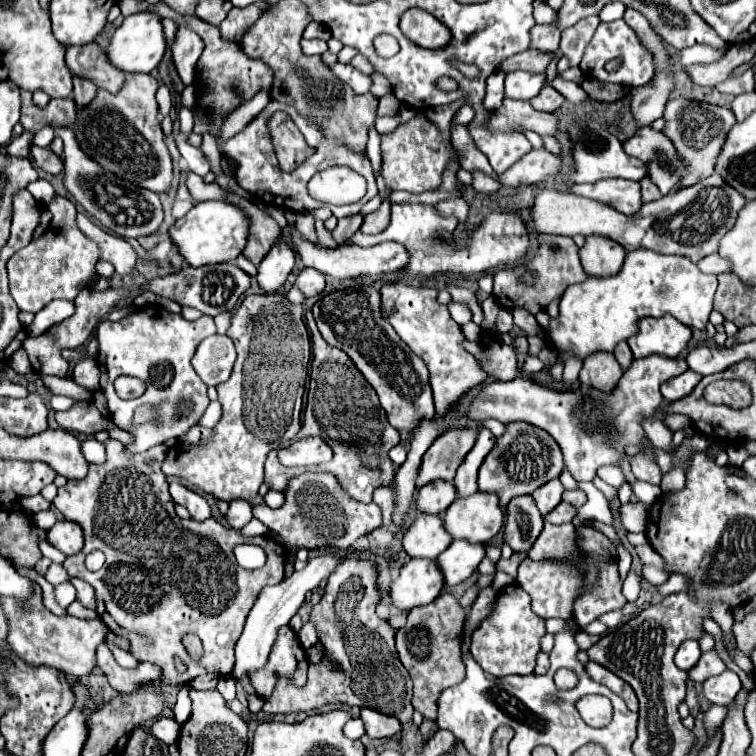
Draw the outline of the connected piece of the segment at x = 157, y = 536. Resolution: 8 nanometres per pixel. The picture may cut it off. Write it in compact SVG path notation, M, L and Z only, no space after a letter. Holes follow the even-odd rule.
M118 440L106 442L106 462L102 466L90 464L88 476L82 480L68 480L66 486L58 488L58 496L54 498L56 510L64 514L66 520L72 520L82 526L84 530L84 548L68 556L64 560L64 568L70 576L86 580L96 590L98 600L98 616L104 624L122 638L130 640L130 654L138 662L152 662L162 668L160 682L164 686L182 686L192 682L196 676L202 674L216 674L228 676L232 668L232 652L234 644L238 642L238 634L242 634L242 626L250 606L258 592L268 584L280 584L284 580L284 546L274 542L270 536L254 536L250 540L242 538L234 528L224 528L214 518L206 522L196 520L182 520L176 510L172 496L168 494L166 476L160 470L160 464L166 456L166 446L150 448L144 454L130 454L124 444ZM238 544L256 544L266 550L266 566L260 570L244 570L236 564L234 546ZM92 550L102 550L106 554L106 564L98 572L90 572L84 566L84 556ZM138 634L146 634L152 638L152 644L146 646L138 638ZM186 634L194 634L202 640L202 656L194 660L184 644L182 638ZM174 656L180 656L186 664L186 672L178 672L174 666Z

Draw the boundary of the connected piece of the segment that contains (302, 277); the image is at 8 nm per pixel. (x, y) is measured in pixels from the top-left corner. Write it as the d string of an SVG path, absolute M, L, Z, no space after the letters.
M302 268L298 278L296 278L296 286L304 292L306 298L310 298L310 296L316 296L316 294L320 294L324 290L326 276L320 274L314 268Z

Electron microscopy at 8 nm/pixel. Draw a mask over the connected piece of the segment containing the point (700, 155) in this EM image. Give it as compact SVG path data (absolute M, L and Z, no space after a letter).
M676 98L666 104L664 118L666 118L664 134L670 136L670 140L674 142L676 150L678 150L678 156L686 162L686 168L688 168L686 178L682 178L682 186L674 186L674 190L692 186L698 180L710 176L714 172L714 164L718 160L718 154L722 152L724 140L726 140L728 132L732 130L732 126L736 124L734 112L728 108L722 108L722 106L706 104L706 102Z

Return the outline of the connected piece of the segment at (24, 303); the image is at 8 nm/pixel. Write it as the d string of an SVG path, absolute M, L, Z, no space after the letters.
M54 196L48 210L52 212L52 222L46 234L20 248L8 260L10 294L20 310L34 314L56 298L72 302L82 290L92 288L98 278L96 264L100 260L100 246L76 226L76 210L72 210L72 202L68 198Z

